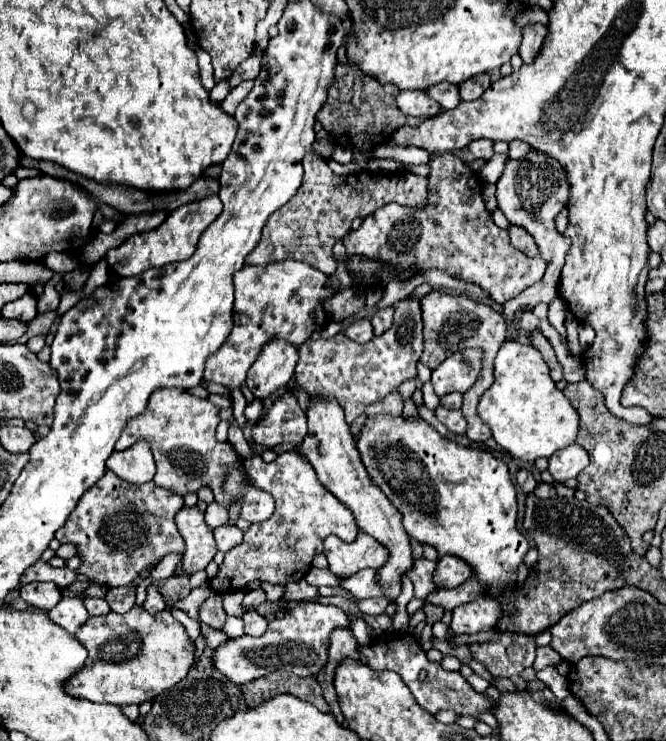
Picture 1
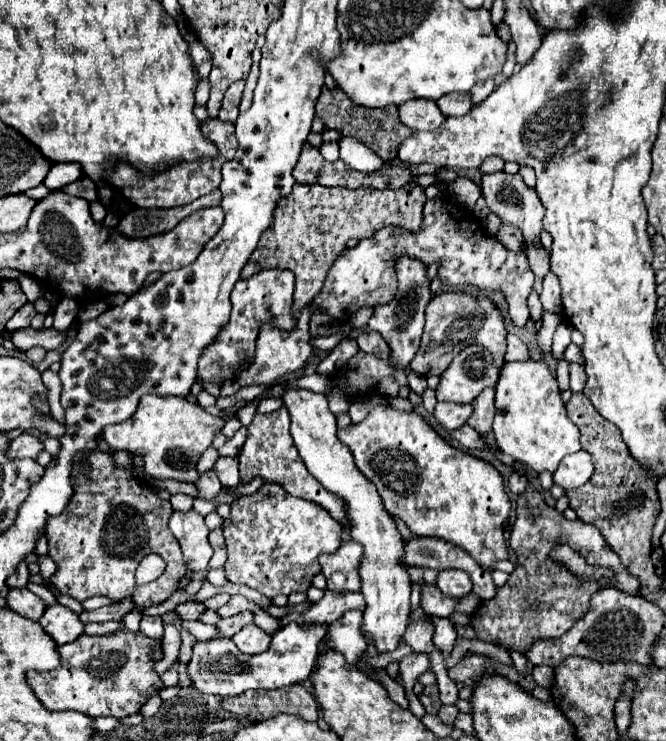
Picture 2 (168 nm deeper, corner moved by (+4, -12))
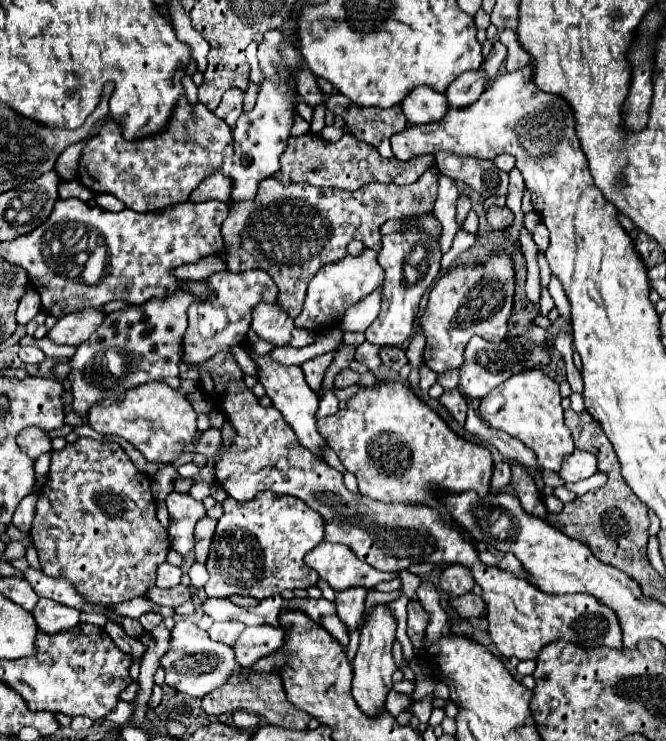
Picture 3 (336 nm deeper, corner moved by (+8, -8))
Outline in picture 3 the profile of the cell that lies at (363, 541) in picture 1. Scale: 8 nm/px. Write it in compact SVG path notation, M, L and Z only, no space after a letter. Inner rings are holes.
M322 542L304 556L304 562L338 592L352 586L374 588L378 582L388 582L398 576L394 572L380 572L370 564L356 560L356 554L342 544Z

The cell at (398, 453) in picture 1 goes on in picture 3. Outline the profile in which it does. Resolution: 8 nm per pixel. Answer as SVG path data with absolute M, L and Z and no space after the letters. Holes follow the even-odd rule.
M382 380L374 386L362 386L346 402L344 410L318 420L316 428L338 454L346 470L356 474L362 496L382 502L428 504L440 510L444 520L452 524L442 500L428 490L430 486L448 492L476 490L480 496L490 492L490 450L460 438L400 380Z

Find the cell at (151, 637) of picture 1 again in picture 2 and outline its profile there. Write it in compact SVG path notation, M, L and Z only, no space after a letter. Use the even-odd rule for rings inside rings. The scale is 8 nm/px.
M120 628L108 636L82 634L74 642L58 646L58 652L62 658L60 668L52 672L28 672L28 684L32 686L38 700L48 710L76 710L92 718L98 718L94 714L120 714L116 718L124 718L124 716L136 714L144 706L146 700L150 700L154 694L162 690L162 678L158 672L154 672L156 660L152 658L152 652L160 652L160 650L162 650L160 638L156 640L148 638L142 632L134 634L128 628Z

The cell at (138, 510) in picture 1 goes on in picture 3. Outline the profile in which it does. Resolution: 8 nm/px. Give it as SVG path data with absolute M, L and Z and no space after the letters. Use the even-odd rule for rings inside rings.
M78 438L74 444L66 444L64 450L52 452L52 464L50 464L50 472L48 472L48 482L42 488L42 492L38 496L38 502L36 502L36 514L34 514L30 538L32 538L32 544L38 550L42 572L48 574L48 576L54 576L54 578L68 578L74 584L74 588L92 604L116 604L116 602L124 602L124 600L132 600L136 596L142 596L148 588L154 586L156 568L162 562L166 562L166 550L170 548L168 534L162 528L162 524L158 522L158 518L156 518L156 500L152 498L148 476L144 476L144 474L140 474L136 470L132 460L126 456L126 452L118 444L100 442L100 440L94 440L94 438Z

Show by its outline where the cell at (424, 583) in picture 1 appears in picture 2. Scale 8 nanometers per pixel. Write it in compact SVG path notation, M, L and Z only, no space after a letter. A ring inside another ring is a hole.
M422 584L420 588L420 606L426 614L430 616L440 616L446 618L452 614L452 608L456 606L456 600L446 598L436 586L432 584Z

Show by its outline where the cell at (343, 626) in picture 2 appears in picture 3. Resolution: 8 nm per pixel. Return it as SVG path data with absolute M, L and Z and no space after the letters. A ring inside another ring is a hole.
M356 586L336 594L336 612L342 621L348 624L349 631L353 631L362 622L367 592L366 588Z

